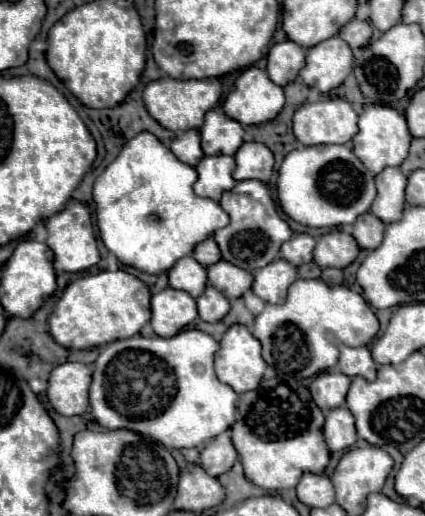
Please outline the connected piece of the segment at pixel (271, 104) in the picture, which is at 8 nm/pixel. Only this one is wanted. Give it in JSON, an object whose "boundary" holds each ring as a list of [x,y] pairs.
{"boundary":[[[247,68],[239,74],[233,90],[223,102],[223,110],[239,124],[263,124],[273,120],[285,104],[283,88],[273,84],[265,70]]]}

